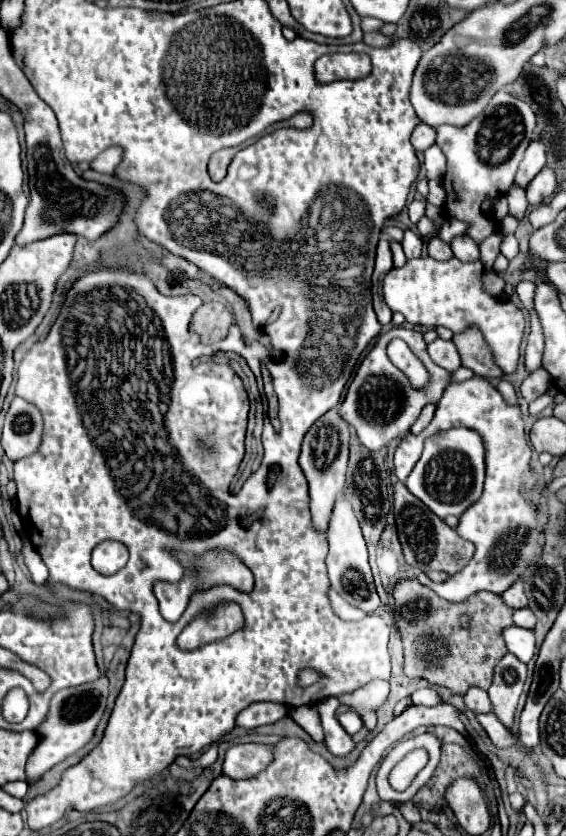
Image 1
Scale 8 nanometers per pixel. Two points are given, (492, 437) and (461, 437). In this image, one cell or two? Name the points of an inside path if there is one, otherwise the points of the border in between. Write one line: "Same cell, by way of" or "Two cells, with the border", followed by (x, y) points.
Two cells, with the border (415, 466), (422, 455), (424, 442), (429, 437), (441, 431), (448, 431), (457, 427), (474, 429), (481, 434), (486, 448), (486, 472), (483, 492)

